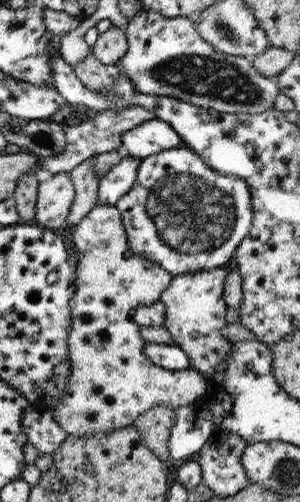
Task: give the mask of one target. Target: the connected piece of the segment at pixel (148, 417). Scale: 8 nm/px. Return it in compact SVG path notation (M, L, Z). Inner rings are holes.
M155 406L134 420L142 442L159 460L165 461L170 455L168 440L175 421L176 412L167 406Z

